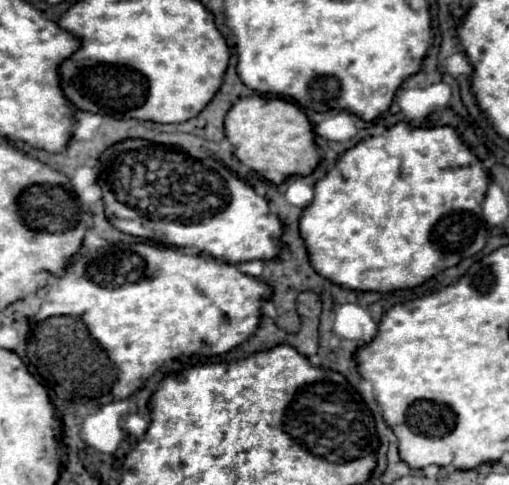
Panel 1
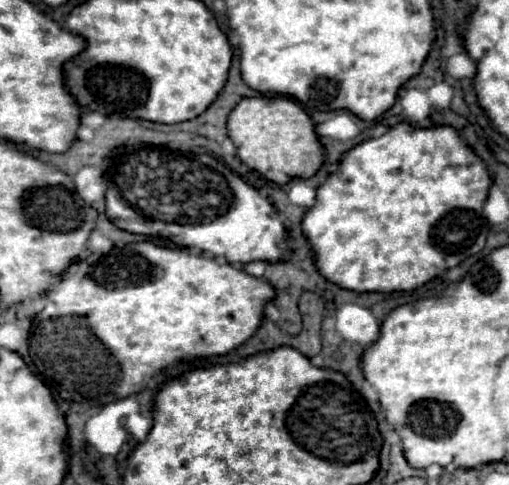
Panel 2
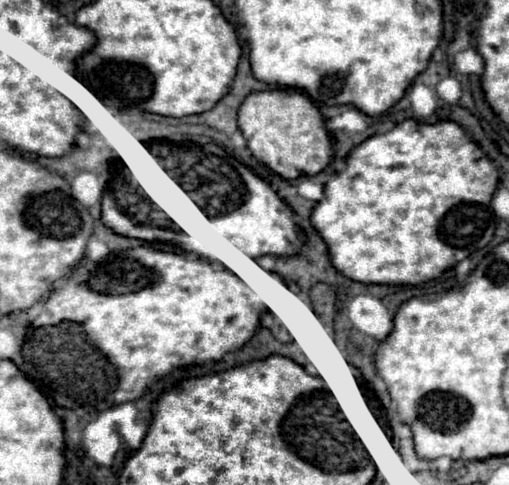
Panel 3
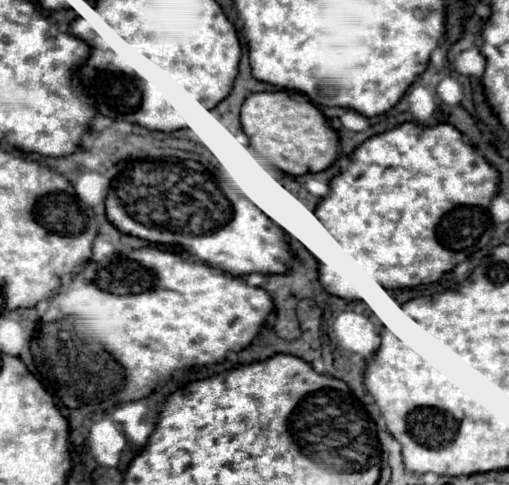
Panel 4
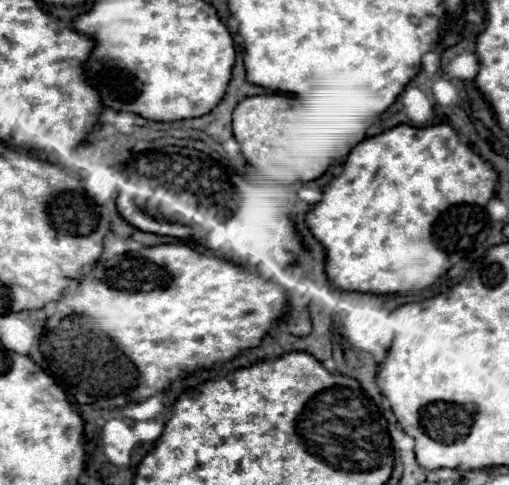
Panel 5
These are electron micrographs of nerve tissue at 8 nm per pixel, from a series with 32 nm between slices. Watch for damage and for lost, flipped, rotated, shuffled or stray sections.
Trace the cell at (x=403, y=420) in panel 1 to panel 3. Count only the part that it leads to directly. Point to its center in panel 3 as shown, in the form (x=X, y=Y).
(x=475, y=369)

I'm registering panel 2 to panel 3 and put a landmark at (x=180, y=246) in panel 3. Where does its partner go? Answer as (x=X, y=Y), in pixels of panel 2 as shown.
(x=186, y=240)

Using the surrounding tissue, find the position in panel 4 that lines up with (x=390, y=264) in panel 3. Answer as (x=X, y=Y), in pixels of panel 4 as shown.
(x=386, y=266)

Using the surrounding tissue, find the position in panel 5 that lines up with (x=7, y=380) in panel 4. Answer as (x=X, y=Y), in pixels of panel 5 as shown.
(x=15, y=377)

